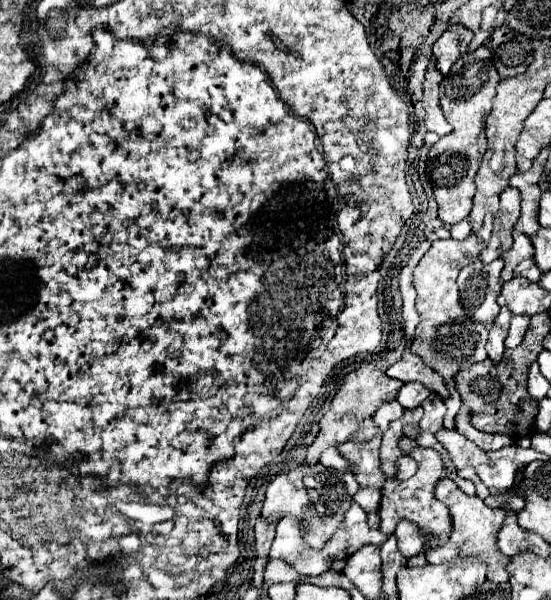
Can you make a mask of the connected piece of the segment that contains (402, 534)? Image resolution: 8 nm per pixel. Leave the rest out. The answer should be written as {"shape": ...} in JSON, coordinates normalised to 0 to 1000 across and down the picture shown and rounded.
{"shape":[[[728,868],[713,892],[721,895],[724,918],[731,918],[731,925],[739,932],[746,932],[746,928],[753,928],[753,925],[760,925],[768,918],[768,892],[764,892],[764,885],[757,882],[753,872]]]}

